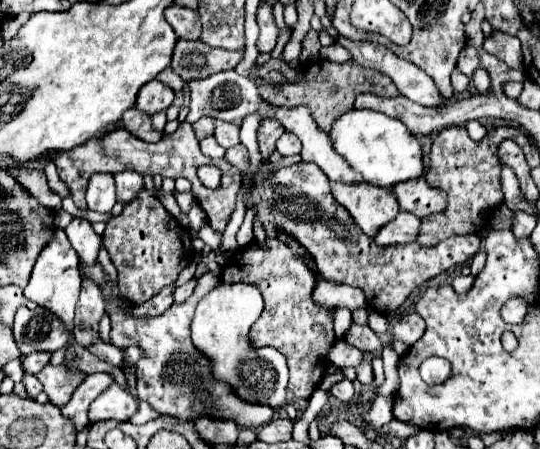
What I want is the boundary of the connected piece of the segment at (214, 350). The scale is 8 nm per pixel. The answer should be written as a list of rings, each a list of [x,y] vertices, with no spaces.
[[[220,281],[206,297],[200,299],[192,319],[192,343],[210,361],[216,381],[224,381],[246,403],[286,409],[288,365],[286,357],[274,347],[256,349],[250,343],[248,331],[262,313],[262,297],[254,285]]]

